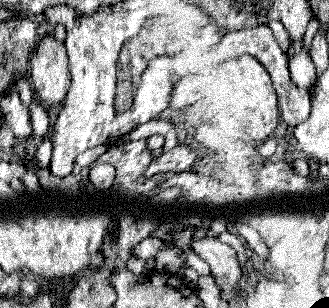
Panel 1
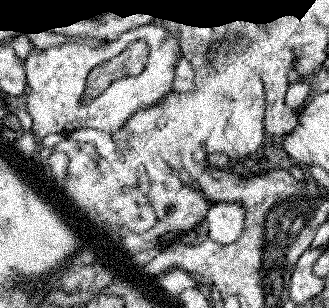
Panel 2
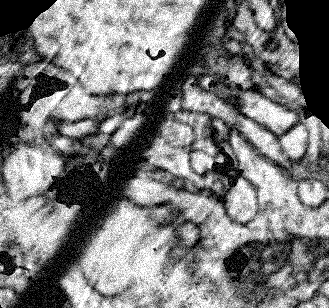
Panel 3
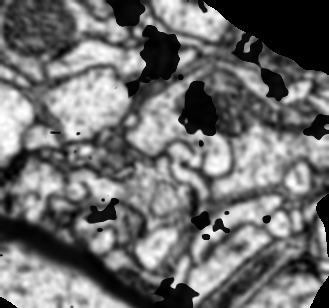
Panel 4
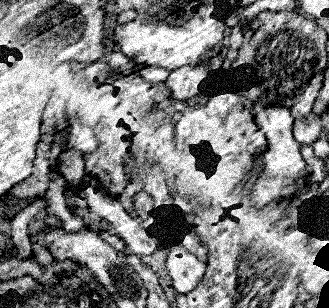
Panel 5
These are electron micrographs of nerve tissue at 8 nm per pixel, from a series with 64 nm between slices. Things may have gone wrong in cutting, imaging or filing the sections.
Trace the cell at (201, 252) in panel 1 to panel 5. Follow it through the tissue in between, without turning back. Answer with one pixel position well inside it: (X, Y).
(129, 293)

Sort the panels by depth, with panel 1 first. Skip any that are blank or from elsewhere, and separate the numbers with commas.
1, 2, 3, 4, 5

